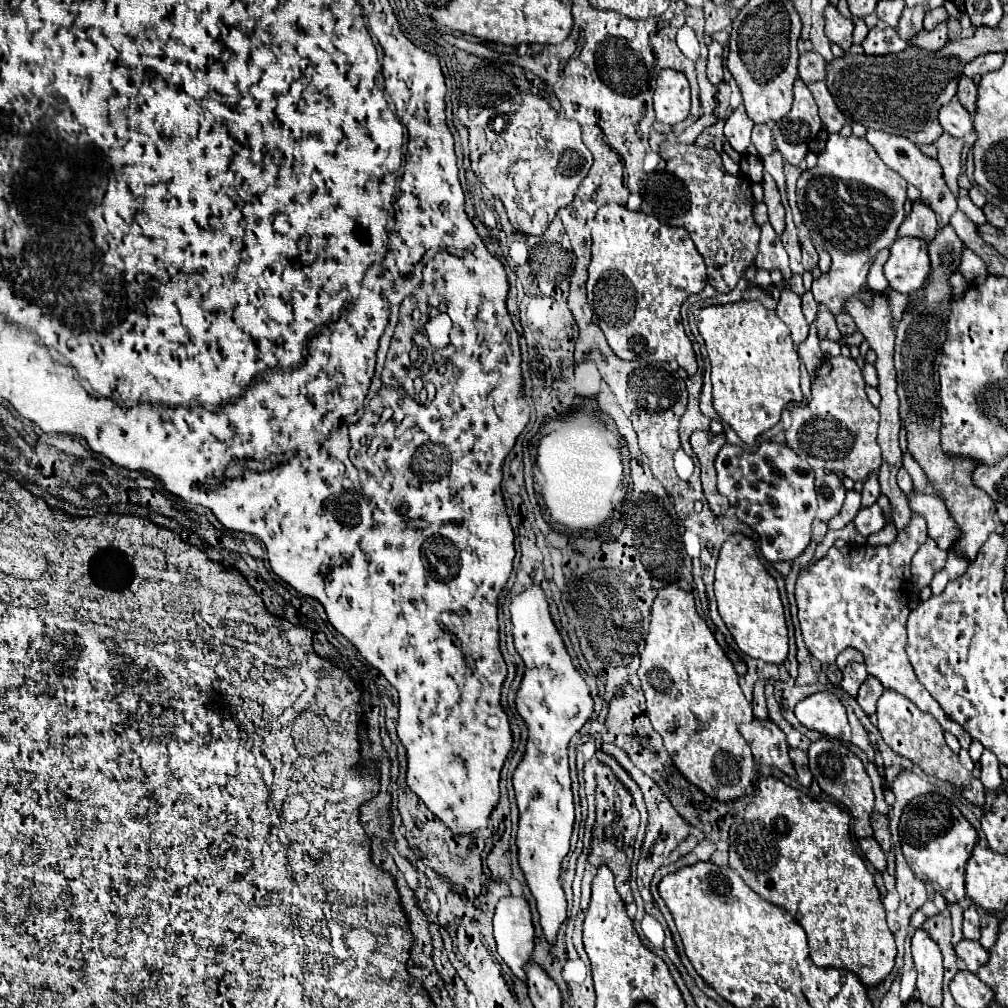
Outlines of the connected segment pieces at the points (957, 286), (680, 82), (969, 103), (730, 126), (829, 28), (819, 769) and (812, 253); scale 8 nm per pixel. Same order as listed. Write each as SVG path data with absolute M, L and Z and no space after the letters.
M954 272L954 274L950 276L950 286L952 286L952 290L954 290L954 296L962 296L970 284L964 280L964 276L962 276L960 272Z
M660 70L654 90L656 120L662 124L678 124L690 114L690 86L682 72Z
M962 76L960 82L958 82L958 100L960 104L970 112L974 114L976 112L976 100L978 100L978 90L976 90L976 84L968 78L968 76Z
M738 106L734 108L734 112L730 114L730 118L726 120L726 126L724 126L724 136L728 138L730 146L744 154L746 148L750 146L750 134L752 134L752 120L748 120L746 112L744 112L744 106Z
M828 4L826 12L826 36L830 42L838 44L842 50L848 50L852 46L852 30L854 30L854 22L840 16L840 12L836 10L836 6Z
M824 736L810 744L808 760L810 760L810 772L814 774L814 780L820 784L822 792L826 792L828 796L844 804L846 810L850 812L856 838L870 838L872 836L870 812L874 808L874 792L872 792L872 782L864 770L862 760L840 740L824 738Z
M812 240L802 242L802 266L804 270L814 270L818 266L818 254Z

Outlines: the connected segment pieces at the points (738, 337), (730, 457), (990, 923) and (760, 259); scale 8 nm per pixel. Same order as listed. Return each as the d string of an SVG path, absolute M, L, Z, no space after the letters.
M754 300L702 308L696 314L696 320L712 364L714 408L720 418L728 422L748 446L752 446L758 434L766 432L780 420L786 404L802 400L800 358L814 380L816 368L824 358L818 346L816 324L810 324L810 334L796 352L788 326L776 316L774 310L768 310Z
M762 442L752 454L740 446L724 444L714 466L718 492L736 508L736 518L760 536L760 554L768 562L796 560L812 540L812 522L818 510L814 470L788 446L774 442Z
M992 914L982 916L982 936L980 936L980 944L982 944L986 950L990 950L992 944L996 942L998 926L1000 926L1000 922L998 922L996 916L992 916Z
M768 222L762 226L762 232L760 232L756 268L780 268L784 274L784 280L788 280L792 274L788 268L788 254L782 246L782 240Z

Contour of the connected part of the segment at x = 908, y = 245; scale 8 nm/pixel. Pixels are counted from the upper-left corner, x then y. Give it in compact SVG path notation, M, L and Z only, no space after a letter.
M898 238L890 248L890 258L884 264L884 274L890 282L890 290L900 294L920 290L930 274L928 244L916 238Z

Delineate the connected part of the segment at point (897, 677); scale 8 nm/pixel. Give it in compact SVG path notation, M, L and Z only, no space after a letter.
M912 512L906 528L898 530L896 542L888 546L844 546L842 550L830 548L828 554L810 564L796 582L798 620L802 626L804 642L810 654L822 664L834 664L836 656L846 648L862 652L868 674L878 678L886 690L896 690L912 700L922 712L932 714L946 732L952 732L962 748L970 748L972 738L960 724L948 720L940 704L916 680L908 656L904 652L904 620L908 618L908 568L910 560L928 538L926 518Z

